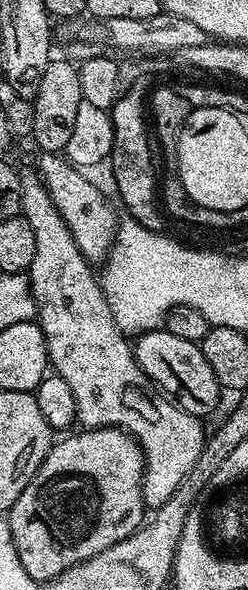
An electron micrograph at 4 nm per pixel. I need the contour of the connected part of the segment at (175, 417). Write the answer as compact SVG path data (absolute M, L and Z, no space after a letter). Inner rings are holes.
M36 172L20 174L20 214L34 231L34 264L30 264L26 277L32 288L32 299L36 301L36 318L44 333L51 369L62 380L66 380L66 384L70 384L70 392L74 392L76 422L84 428L117 426L119 430L131 434L144 454L142 496L145 507L155 508L166 504L166 500L174 496L178 484L182 484L186 472L190 472L190 468L198 464L198 456L202 456L206 441L206 429L200 423L203 421L197 415L187 414L167 397L132 390L133 343L126 337L125 331L116 325L104 290L100 287L97 271L92 271L93 263L79 250L70 228L54 206L50 193Z

